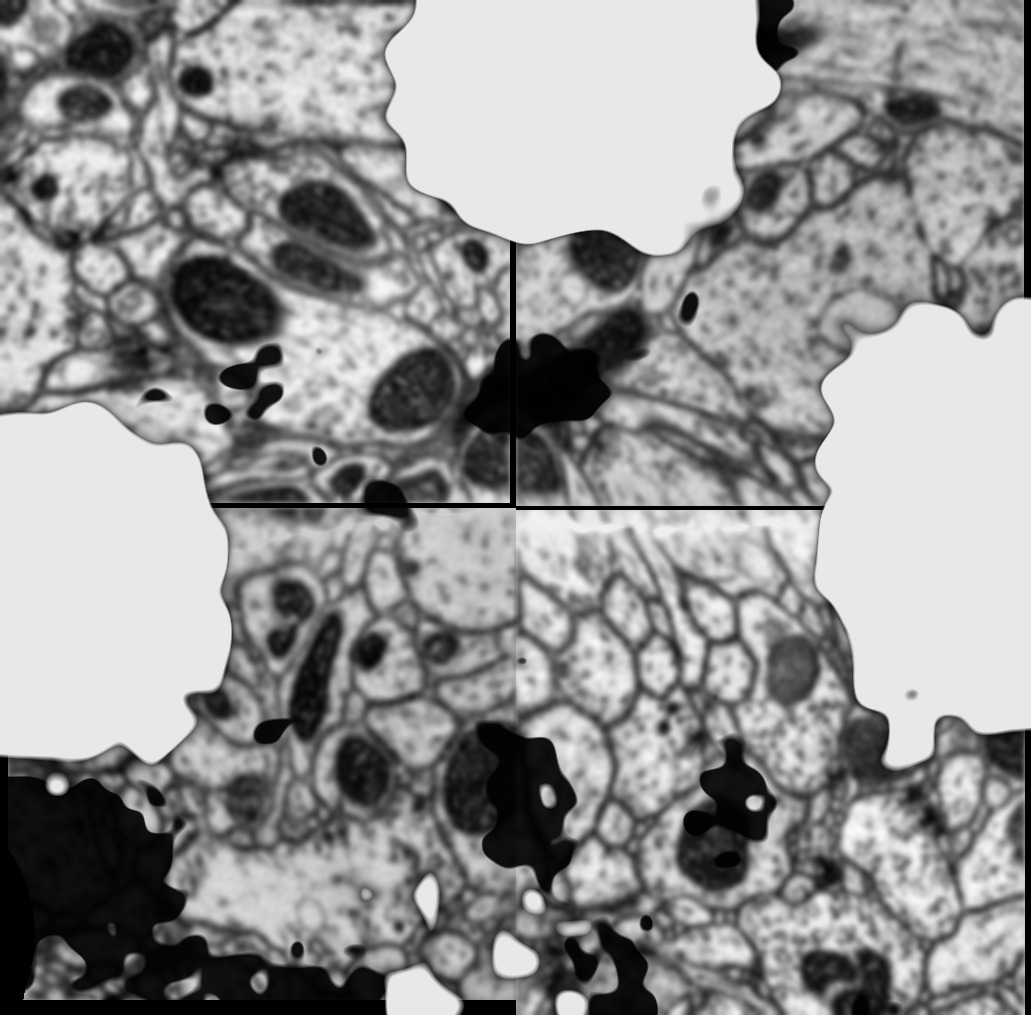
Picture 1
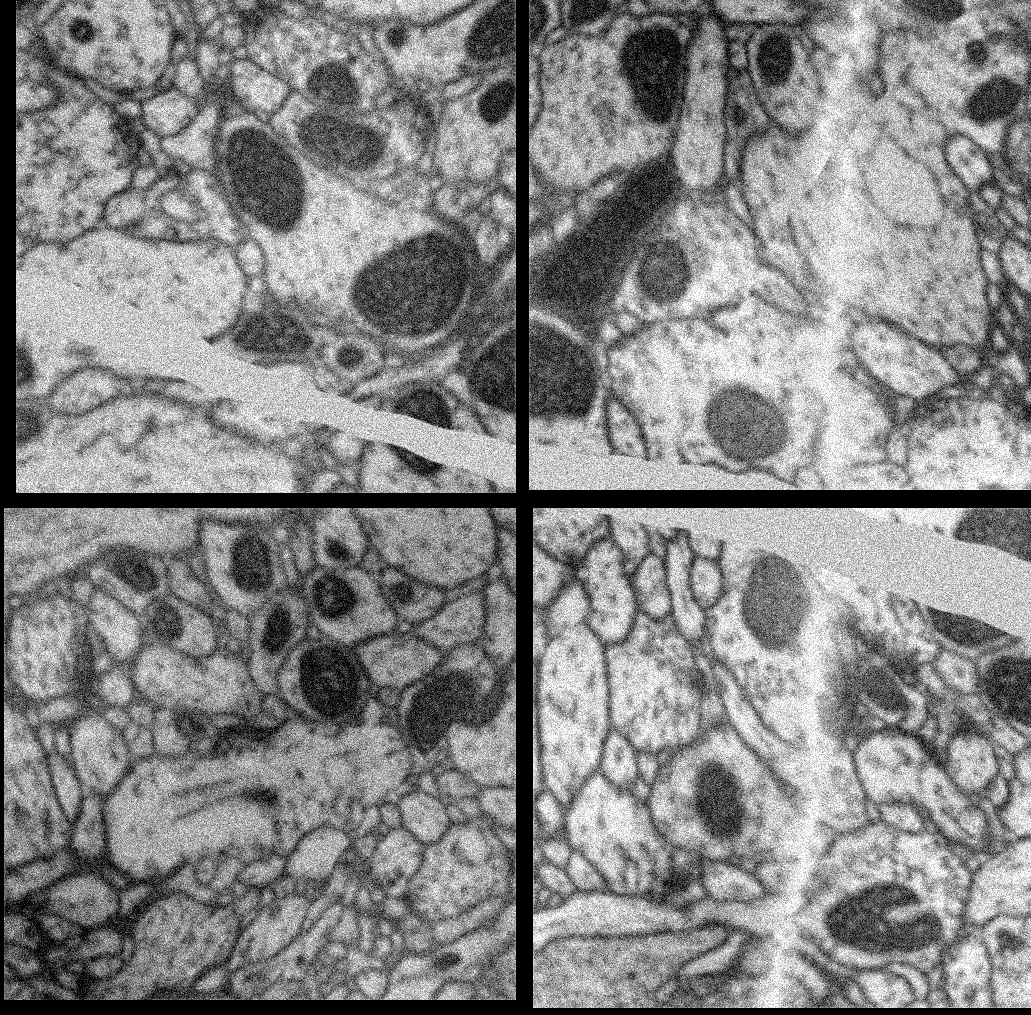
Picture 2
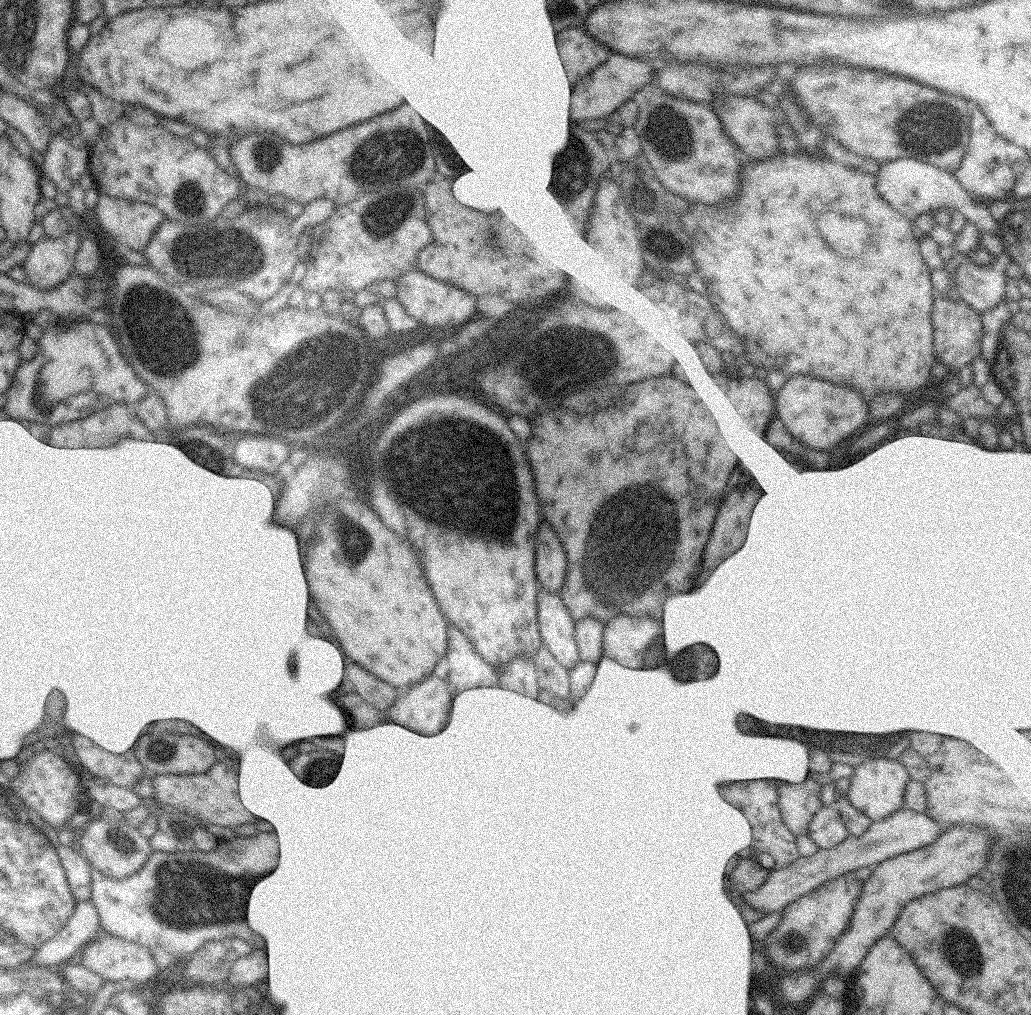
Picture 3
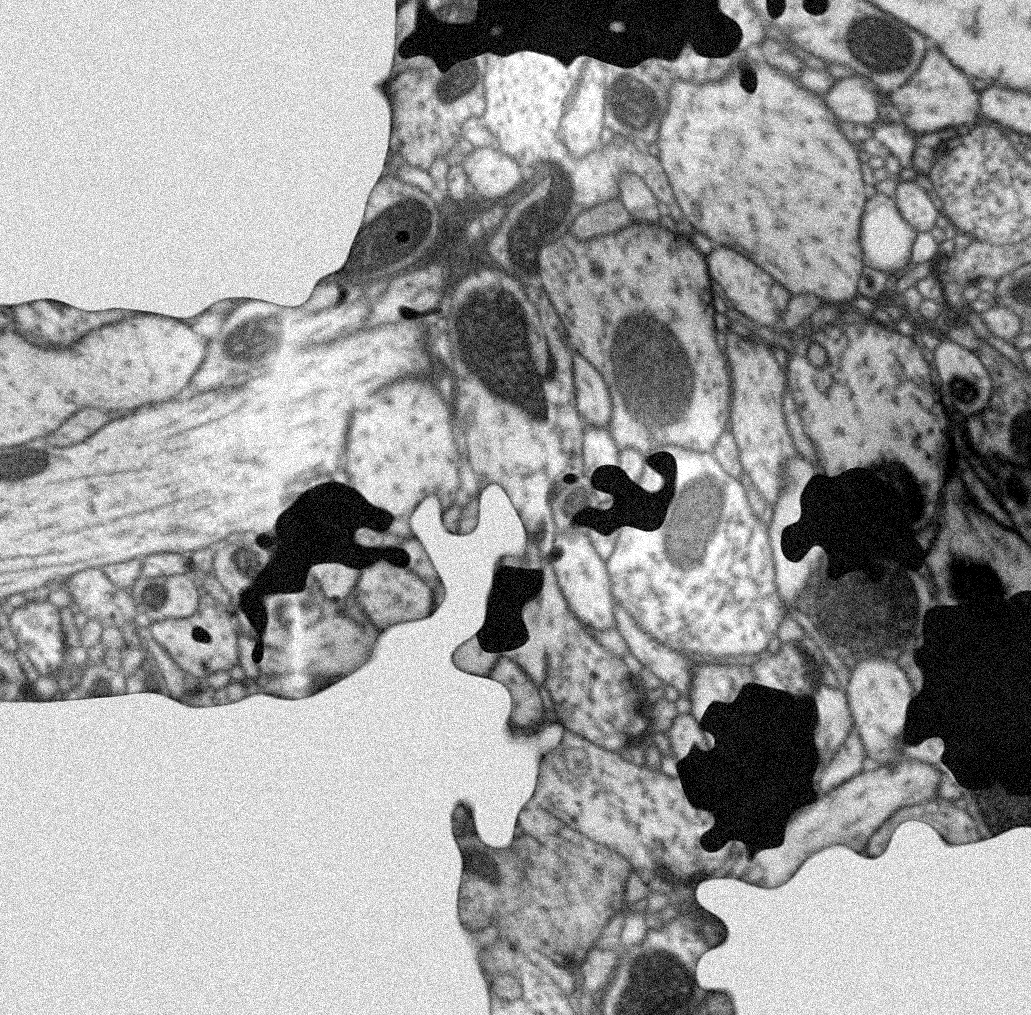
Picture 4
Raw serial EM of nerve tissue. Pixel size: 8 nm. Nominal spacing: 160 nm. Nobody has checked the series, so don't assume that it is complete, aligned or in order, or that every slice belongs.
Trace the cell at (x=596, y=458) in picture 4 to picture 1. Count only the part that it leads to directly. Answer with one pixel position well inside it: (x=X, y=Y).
(x=630, y=563)

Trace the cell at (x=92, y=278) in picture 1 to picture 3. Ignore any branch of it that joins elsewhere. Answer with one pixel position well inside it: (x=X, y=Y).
(x=51, y=263)

